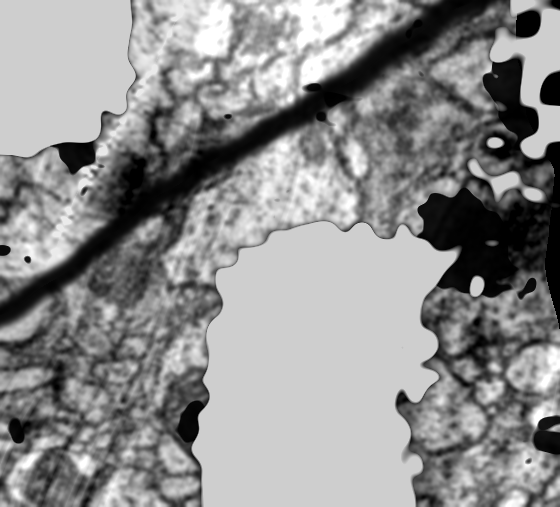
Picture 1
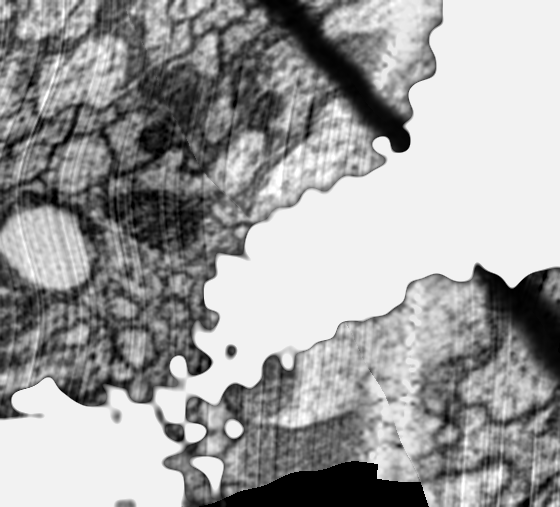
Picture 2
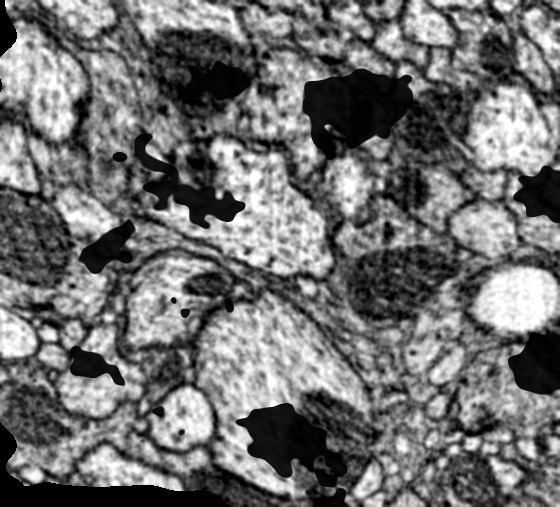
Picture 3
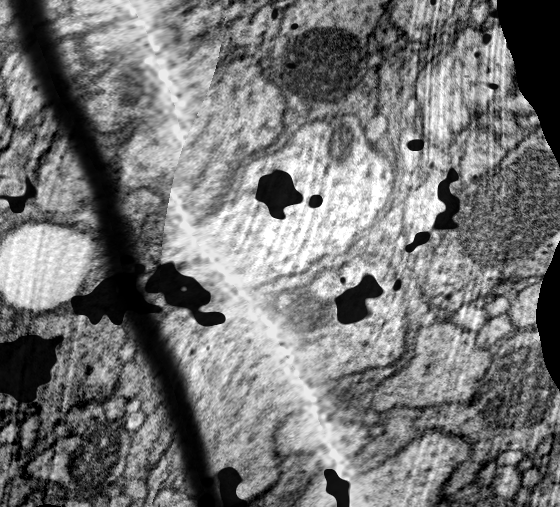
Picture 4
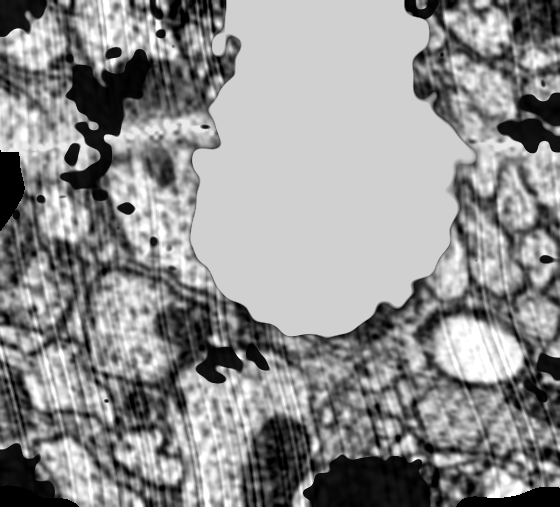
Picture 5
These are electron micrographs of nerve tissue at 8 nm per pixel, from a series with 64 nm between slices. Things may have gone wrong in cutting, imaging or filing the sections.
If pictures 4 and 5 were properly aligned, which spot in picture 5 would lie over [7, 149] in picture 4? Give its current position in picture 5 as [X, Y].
[494, 223]

